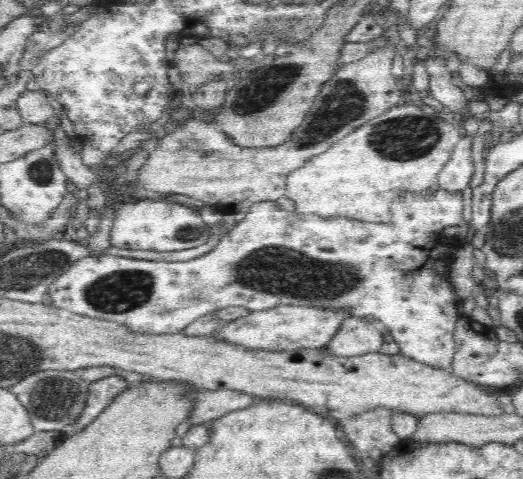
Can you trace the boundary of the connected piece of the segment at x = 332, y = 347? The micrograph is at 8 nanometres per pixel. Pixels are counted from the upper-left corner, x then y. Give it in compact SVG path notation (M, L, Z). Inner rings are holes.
M348 316L324 350L331 357L362 356L378 352L384 343L384 329L378 323Z

